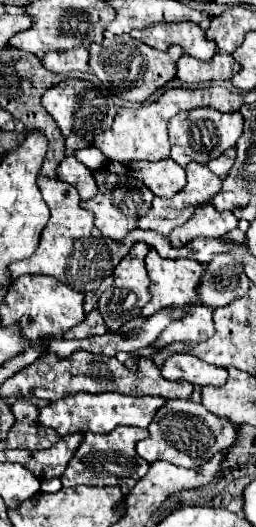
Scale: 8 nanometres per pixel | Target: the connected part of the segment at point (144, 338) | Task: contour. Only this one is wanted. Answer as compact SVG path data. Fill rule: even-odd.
M174 310L174 312L158 312L150 316L148 320L144 318L132 318L128 320L120 332L116 334L102 334L102 336L92 336L90 340L64 340L56 338L50 340L46 352L54 352L58 356L70 356L74 350L88 350L94 354L104 354L104 356L114 356L118 352L136 352L148 344L152 344L158 334L174 320L182 318L184 310Z

